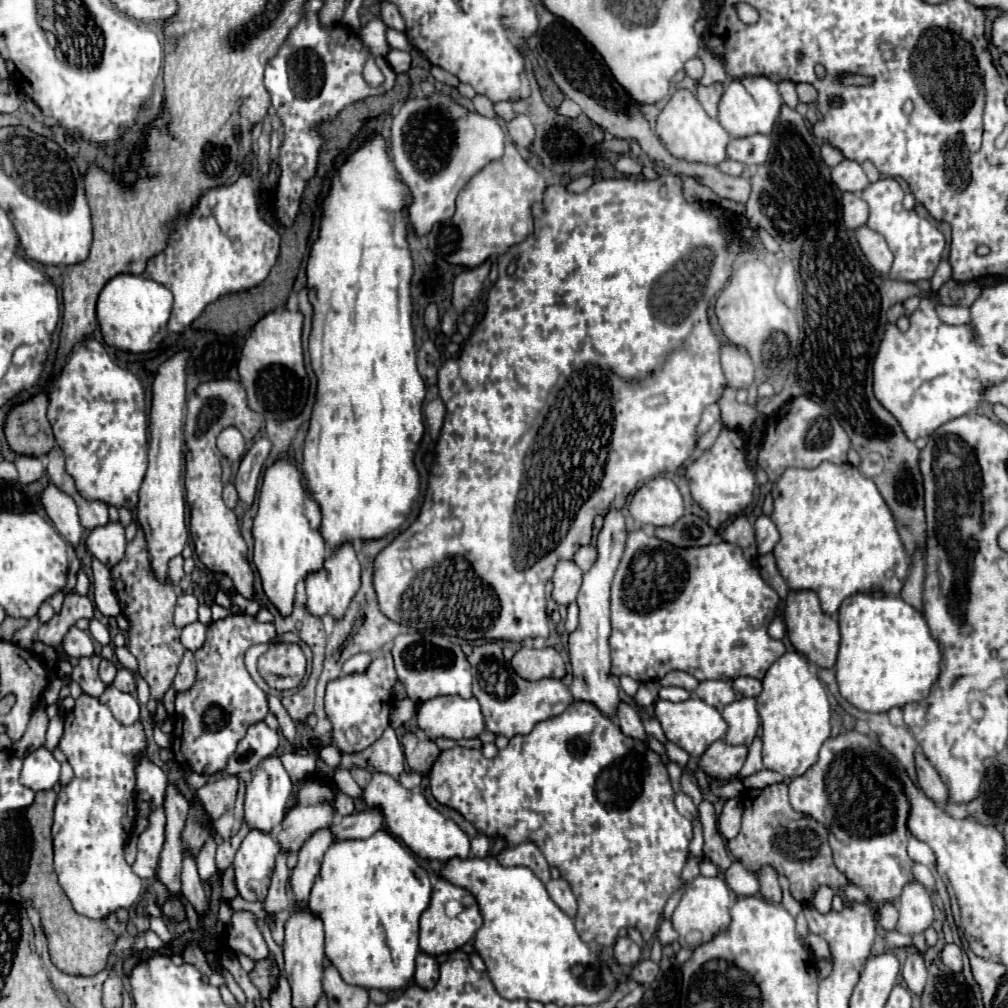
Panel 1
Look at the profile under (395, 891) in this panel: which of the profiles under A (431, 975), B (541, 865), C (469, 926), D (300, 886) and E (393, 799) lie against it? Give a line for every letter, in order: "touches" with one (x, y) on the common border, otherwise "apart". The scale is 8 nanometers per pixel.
A: touches (414, 966)
B: apart
C: touches (421, 916)
D: touches (319, 870)
E: touches (403, 843)

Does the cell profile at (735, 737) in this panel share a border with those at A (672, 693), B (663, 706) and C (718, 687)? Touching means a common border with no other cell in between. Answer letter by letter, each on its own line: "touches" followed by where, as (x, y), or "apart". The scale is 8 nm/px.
A: apart
B: touches (726, 722)
C: touches (729, 703)

